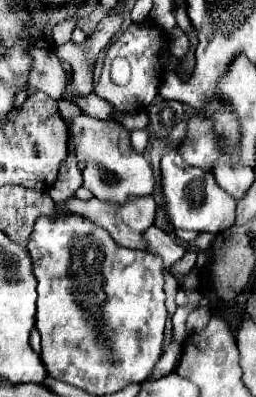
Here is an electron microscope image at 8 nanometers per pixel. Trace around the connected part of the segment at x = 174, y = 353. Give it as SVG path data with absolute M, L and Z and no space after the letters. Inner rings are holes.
M171 339L169 349L167 349L167 351L161 355L161 359L157 361L151 377L153 377L153 379L161 379L161 377L173 373L175 367L177 367L177 363L179 363L179 357L181 357L181 345L173 343L173 339Z

